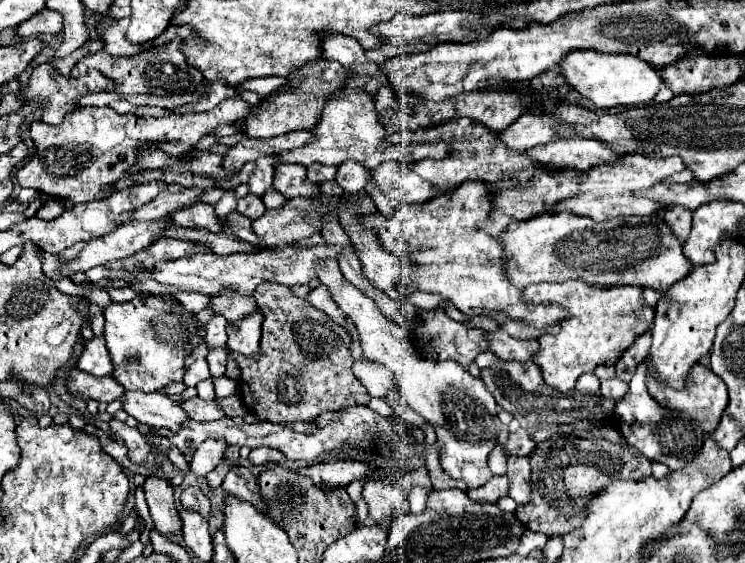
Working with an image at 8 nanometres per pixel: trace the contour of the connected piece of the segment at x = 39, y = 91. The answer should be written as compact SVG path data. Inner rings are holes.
M42 62L42 64L34 66L32 76L30 76L30 82L28 82L26 90L22 90L22 94L24 94L26 100L40 102L42 122L46 122L46 124L58 124L58 122L62 122L62 118L68 112L72 112L76 108L76 104L74 104L76 98L80 98L84 94L90 94L90 92L108 90L108 86L112 86L112 82L106 76L102 76L100 72L96 72L96 70L90 70L82 78L66 78L66 76L56 74L56 70L54 70L54 66L50 62Z

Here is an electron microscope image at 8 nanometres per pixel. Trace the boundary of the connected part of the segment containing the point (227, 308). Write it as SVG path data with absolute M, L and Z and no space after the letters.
M224 292L224 296L216 296L214 300L210 300L208 308L214 310L214 316L220 314L224 316L228 322L232 322L234 318L242 318L248 316L250 312L254 312L256 300L254 296L238 296L234 292Z

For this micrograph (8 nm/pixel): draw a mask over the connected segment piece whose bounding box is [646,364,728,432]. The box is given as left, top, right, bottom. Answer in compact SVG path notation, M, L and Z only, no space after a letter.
M702 364L692 366L692 372L688 372L686 386L682 390L672 390L664 382L660 382L658 372L654 368L650 368L646 384L648 384L648 390L650 390L652 398L658 400L660 406L666 406L666 408L672 408L672 410L678 410L678 412L686 412L688 418L694 420L696 426L700 426L704 432L712 432L718 426L720 416L724 412L724 406L728 404L726 384L708 366L702 366Z

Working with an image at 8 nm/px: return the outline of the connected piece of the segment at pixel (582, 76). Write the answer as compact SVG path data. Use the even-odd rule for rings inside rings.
M572 50L564 60L560 60L560 72L564 80L576 88L584 98L594 102L596 108L612 108L612 106L636 106L650 102L660 86L660 74L646 62L638 60L630 54L600 54L594 50Z

